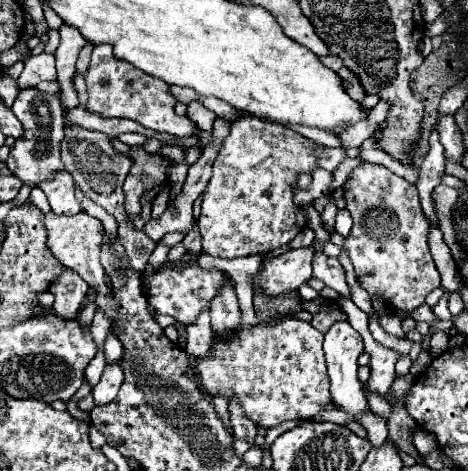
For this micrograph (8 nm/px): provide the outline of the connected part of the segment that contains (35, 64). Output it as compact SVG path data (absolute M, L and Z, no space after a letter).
M40 53L36 57L30 57L24 61L24 69L16 79L16 83L20 89L26 87L34 87L36 83L44 81L44 79L56 79L56 71L54 71L54 55L50 53Z

